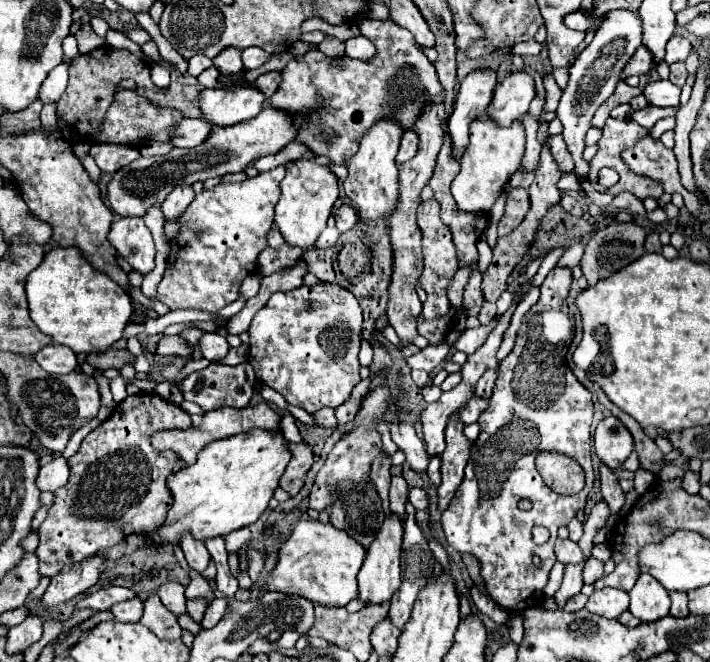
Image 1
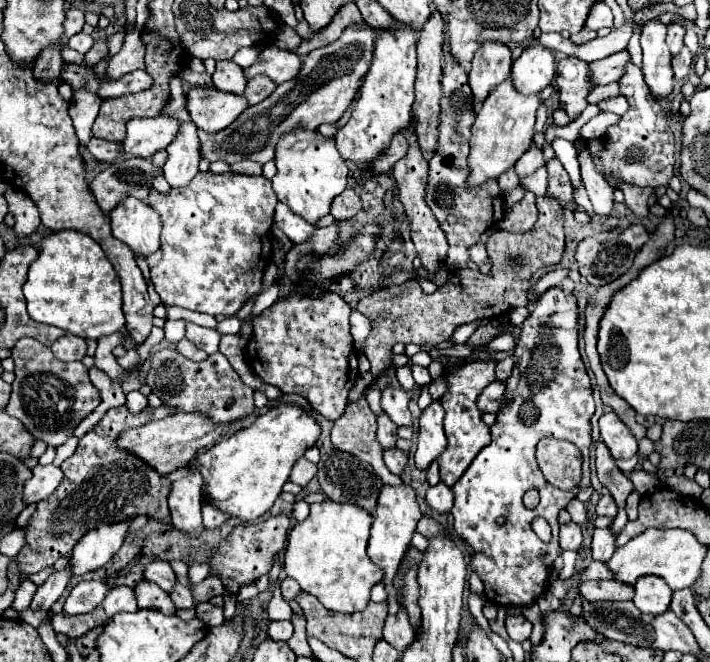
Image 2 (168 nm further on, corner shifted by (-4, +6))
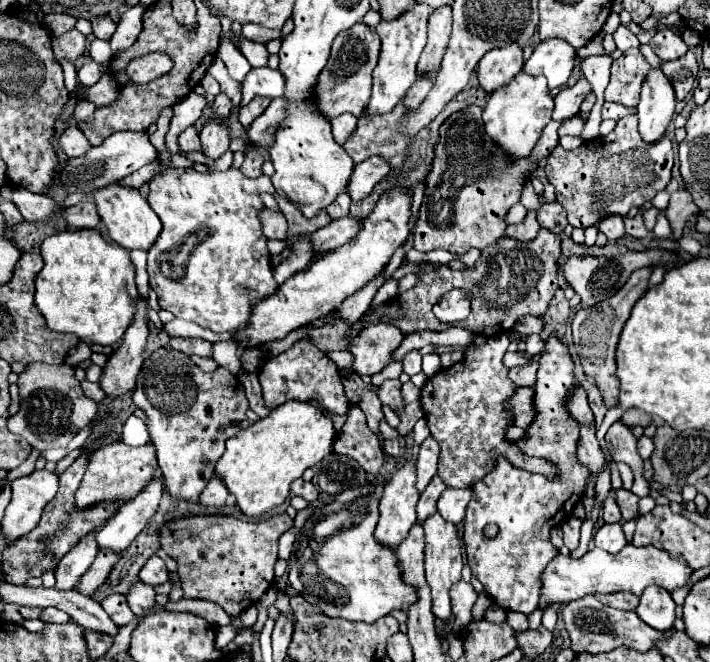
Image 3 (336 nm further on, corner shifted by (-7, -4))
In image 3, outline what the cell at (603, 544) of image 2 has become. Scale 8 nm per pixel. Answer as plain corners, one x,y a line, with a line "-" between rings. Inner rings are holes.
603,524
593,536
593,542
597,548
603,548
607,552
619,552
627,544
621,524

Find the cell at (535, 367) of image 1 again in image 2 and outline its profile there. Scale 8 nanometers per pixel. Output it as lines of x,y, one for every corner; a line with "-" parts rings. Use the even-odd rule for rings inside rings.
550,288
546,290
534,304
534,310
522,324
522,334
520,340
512,352
514,358
514,372
512,378
506,382
506,400
502,402
498,414
496,414
496,424
490,428
492,440
488,446
484,446
474,462
468,466
466,474
452,486
454,492
454,506
452,506
452,516
454,516
454,530
474,548
474,558
472,558
472,570
478,572
478,576
484,582
486,588
486,598
492,604
498,606
526,606
536,602
544,590
546,590
546,580
550,574
550,566
560,554
558,546
558,514
568,506
568,502
578,494
580,488
590,486
590,418
594,414
594,394
590,386
590,378
586,374
586,368
582,364
580,352
578,352
578,306
576,298
572,294
566,294
562,288
-
552,436
552,438
562,438
572,444
576,444
582,452
584,466
582,466
582,482
576,490
556,490
550,486
538,464
536,464
536,444
538,440
-
536,488
540,492
540,504
534,510
528,510
522,502
522,496
526,490
-
534,516
544,516
550,526
552,526
552,540
546,544
542,542
530,528
-
498,518
504,518
504,524
498,524
-
540,552
546,552
546,558
540,558

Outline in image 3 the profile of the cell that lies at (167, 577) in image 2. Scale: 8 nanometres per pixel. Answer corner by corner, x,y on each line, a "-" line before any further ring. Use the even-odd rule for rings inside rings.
151,556
139,572
139,580
151,586
167,582
167,566
159,556

